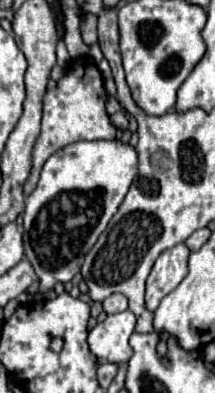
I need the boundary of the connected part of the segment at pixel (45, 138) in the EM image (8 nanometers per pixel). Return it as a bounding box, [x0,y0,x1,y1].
[23,57,117,195]

